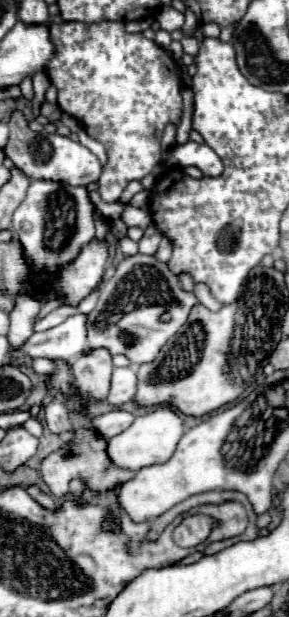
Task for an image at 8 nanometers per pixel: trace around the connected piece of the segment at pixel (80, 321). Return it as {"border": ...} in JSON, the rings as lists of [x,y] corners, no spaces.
{"border":[[[74,315],[48,331],[34,333],[34,337],[22,345],[22,357],[70,359],[80,355],[84,349],[88,349],[86,315]]]}

